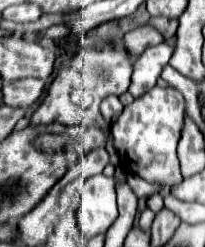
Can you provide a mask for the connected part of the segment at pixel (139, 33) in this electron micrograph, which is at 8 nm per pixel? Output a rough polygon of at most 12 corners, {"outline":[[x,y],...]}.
{"outline":[[152,26],[134,28],[124,36],[124,48],[136,58],[150,46],[162,44]]}

